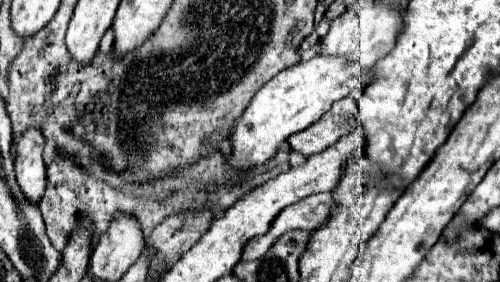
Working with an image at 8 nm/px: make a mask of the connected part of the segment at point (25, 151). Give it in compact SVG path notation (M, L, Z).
M28 129L16 147L16 181L28 203L38 205L46 189L46 167L42 161L44 137L38 129Z

